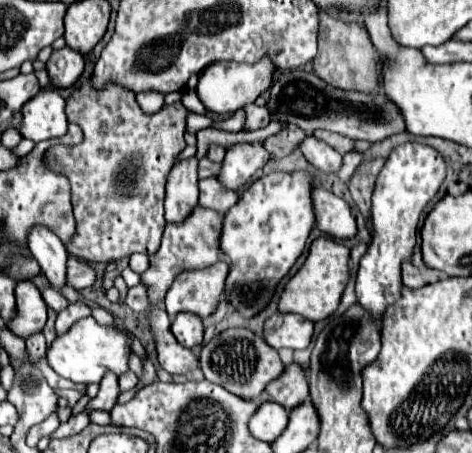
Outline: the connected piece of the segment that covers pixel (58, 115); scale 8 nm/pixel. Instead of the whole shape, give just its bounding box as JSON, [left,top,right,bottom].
[20,90,66,142]

